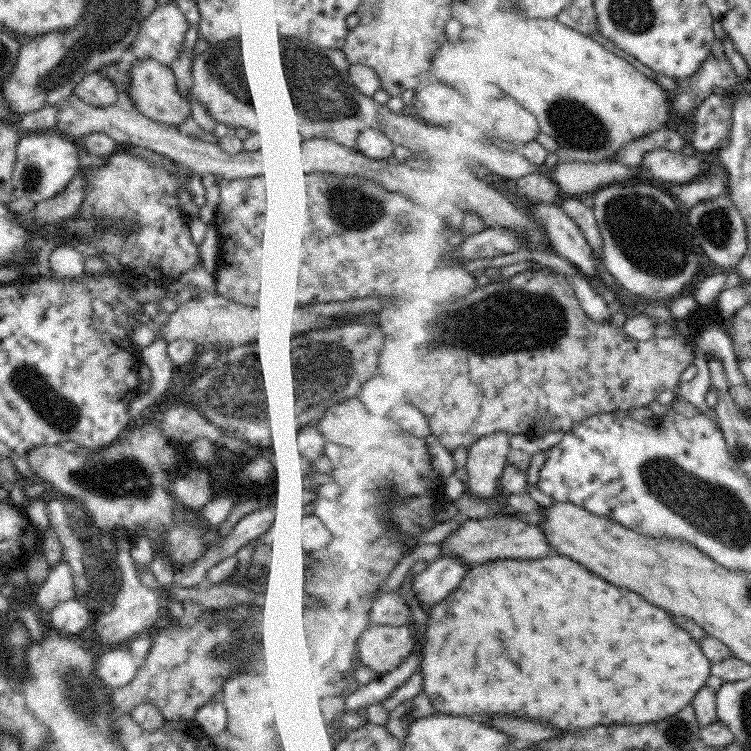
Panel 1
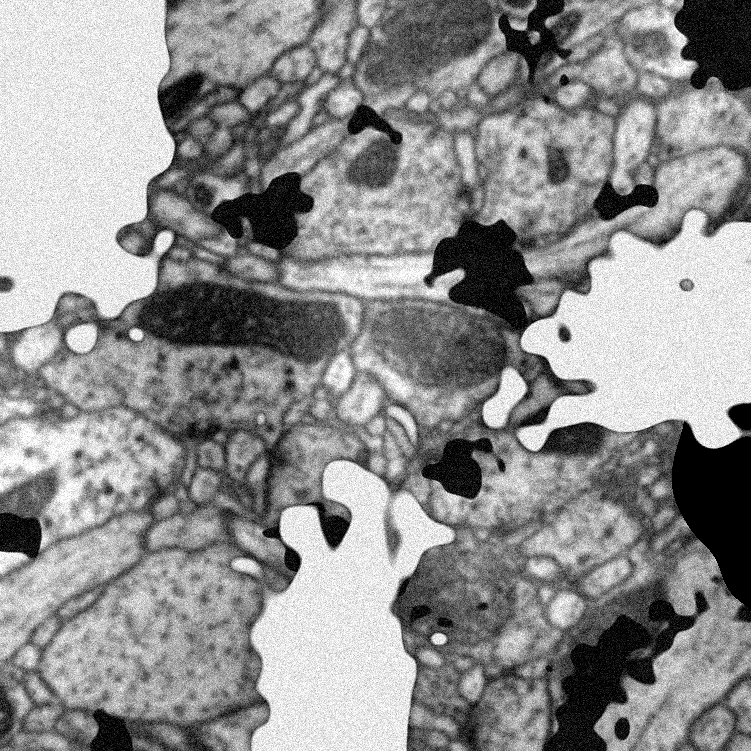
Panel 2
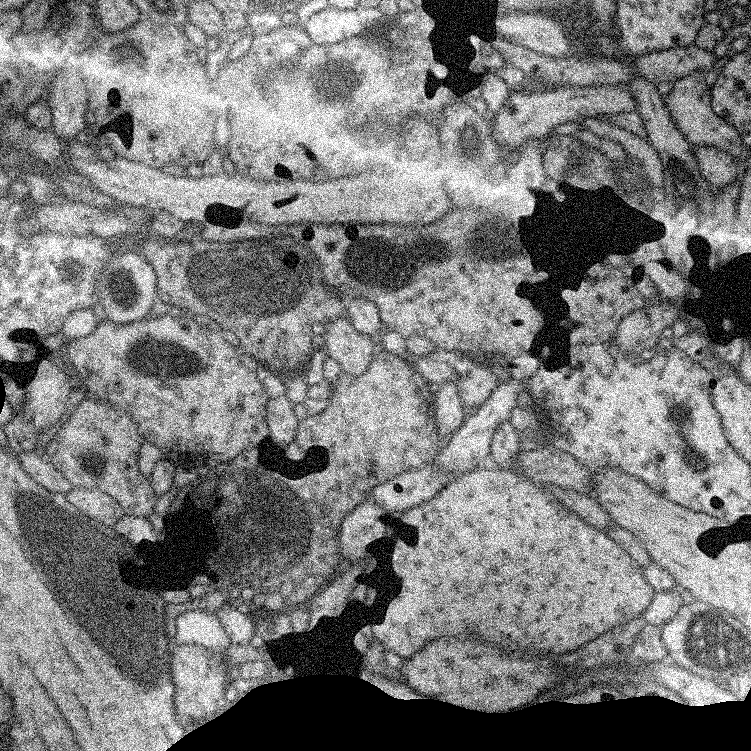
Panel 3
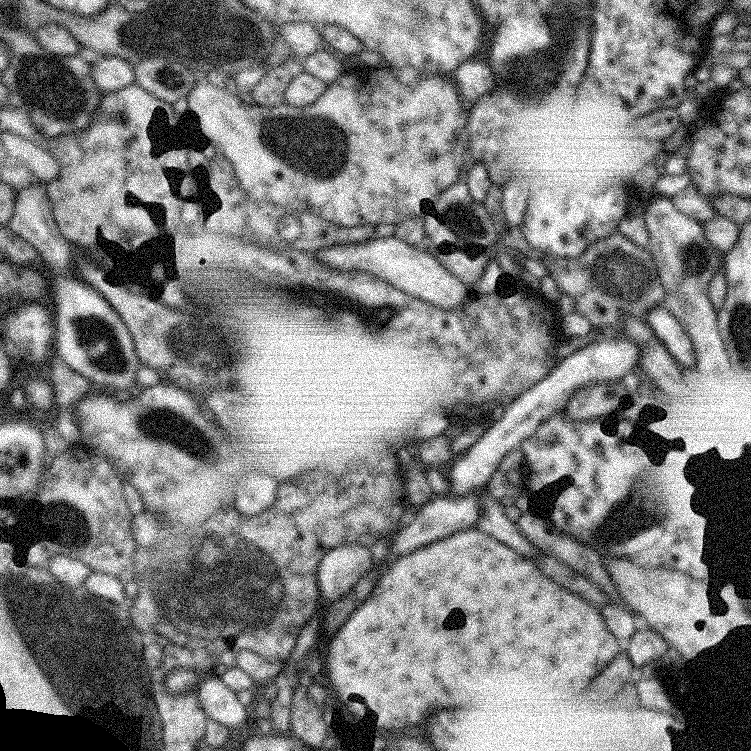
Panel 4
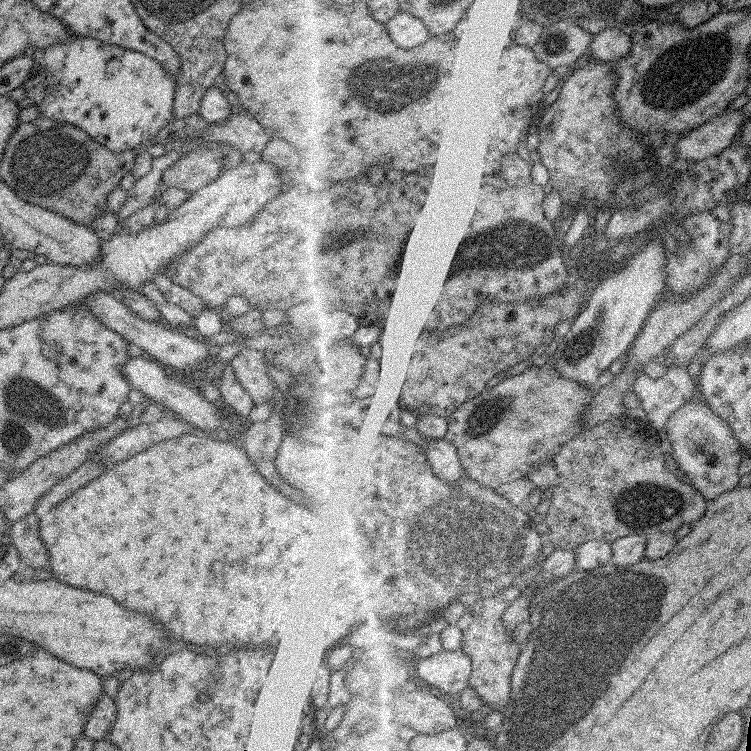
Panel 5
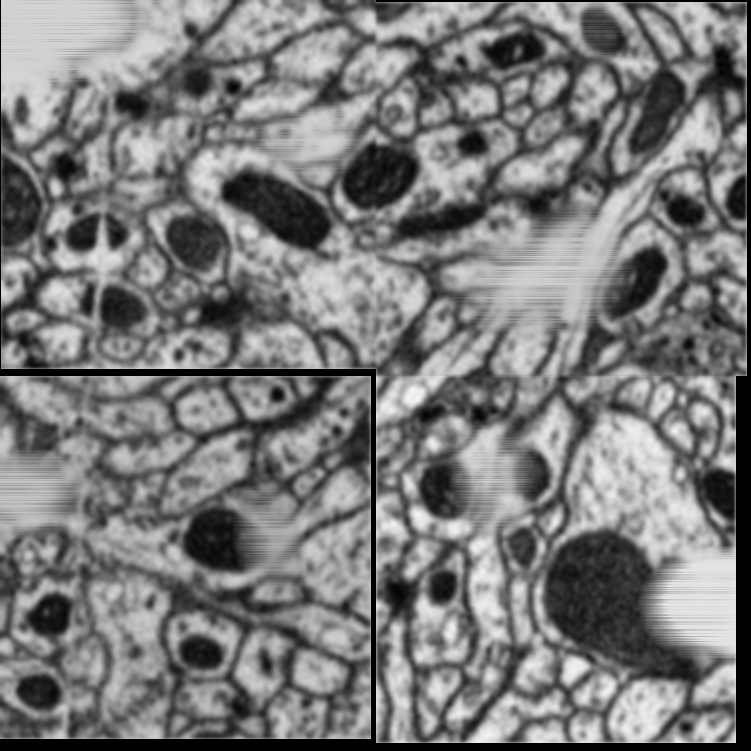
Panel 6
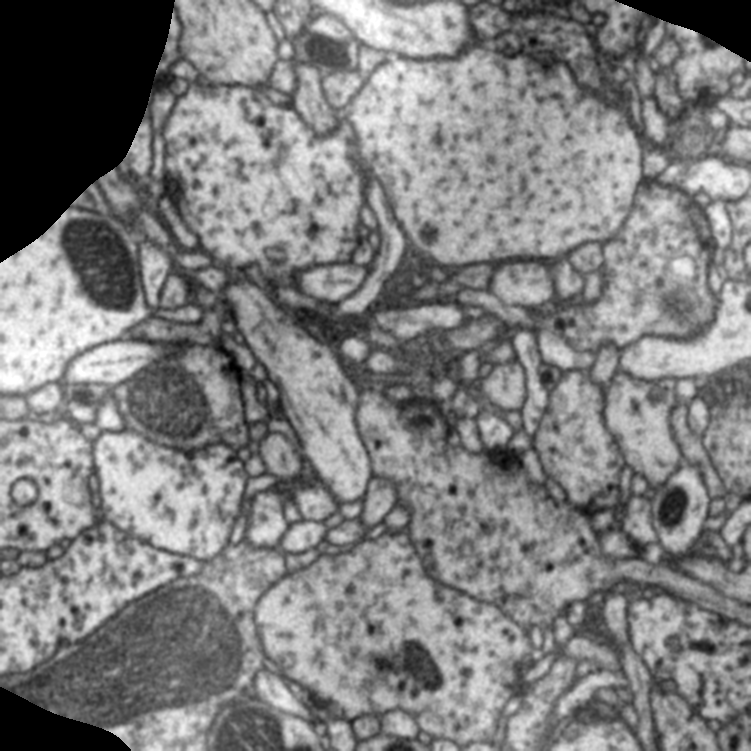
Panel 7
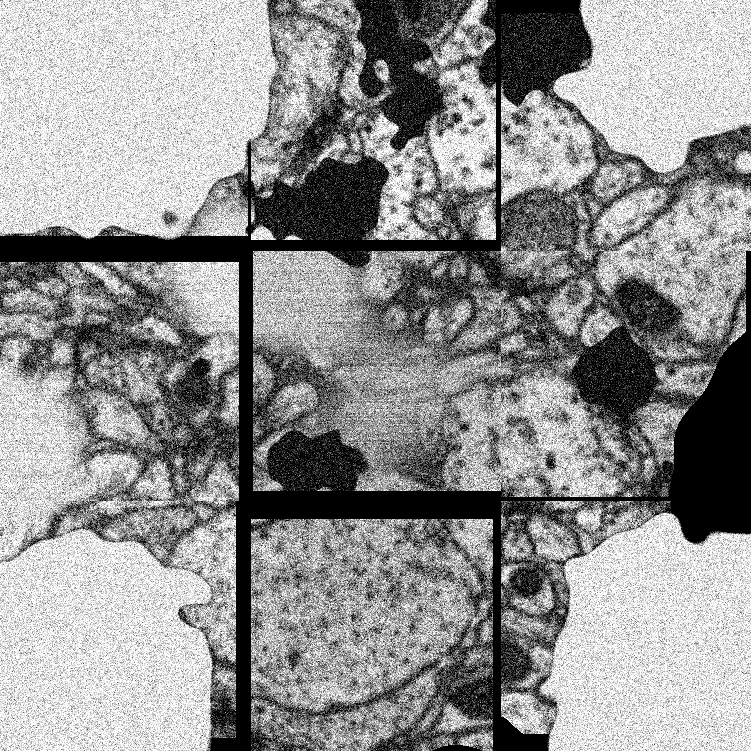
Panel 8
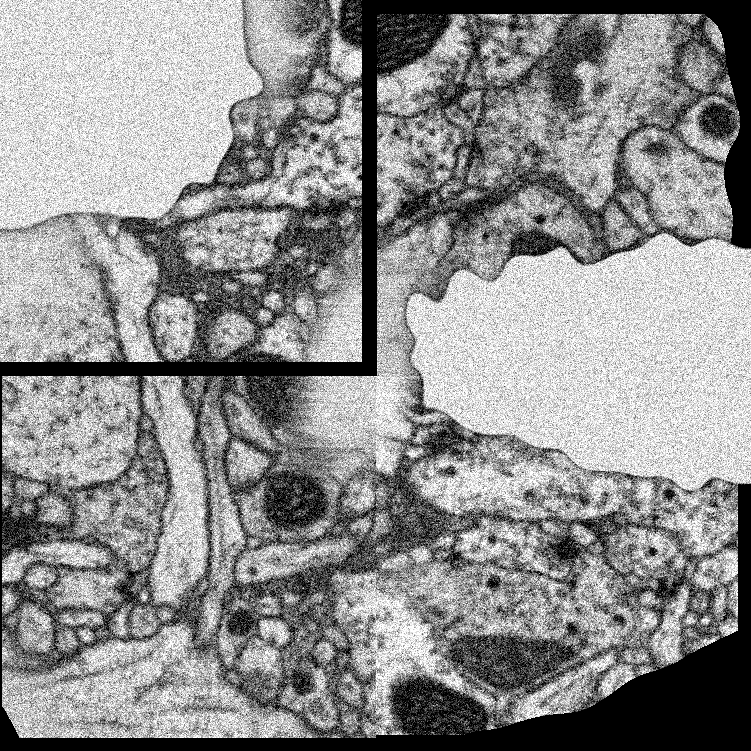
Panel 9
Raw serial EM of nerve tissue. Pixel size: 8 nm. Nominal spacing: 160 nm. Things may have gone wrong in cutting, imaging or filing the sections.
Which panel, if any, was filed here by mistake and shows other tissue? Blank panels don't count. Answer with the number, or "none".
6

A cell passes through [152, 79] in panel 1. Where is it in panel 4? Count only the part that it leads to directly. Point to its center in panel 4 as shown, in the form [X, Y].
[382, 146]

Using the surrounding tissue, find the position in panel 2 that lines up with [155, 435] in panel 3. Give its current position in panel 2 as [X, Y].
[545, 506]

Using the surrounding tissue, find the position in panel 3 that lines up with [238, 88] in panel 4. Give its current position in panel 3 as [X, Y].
[248, 21]

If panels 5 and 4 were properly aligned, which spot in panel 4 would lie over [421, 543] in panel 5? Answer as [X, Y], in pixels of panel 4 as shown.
[251, 591]

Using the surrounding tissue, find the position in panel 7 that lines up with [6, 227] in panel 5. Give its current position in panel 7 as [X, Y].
[172, 331]

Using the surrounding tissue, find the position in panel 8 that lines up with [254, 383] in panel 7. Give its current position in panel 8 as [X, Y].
[467, 255]

